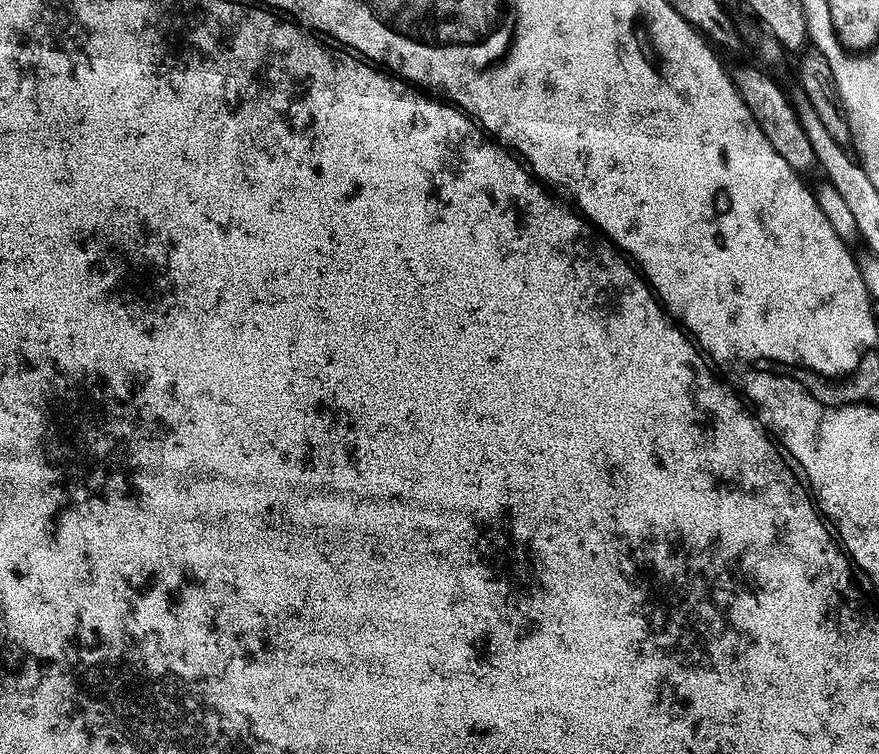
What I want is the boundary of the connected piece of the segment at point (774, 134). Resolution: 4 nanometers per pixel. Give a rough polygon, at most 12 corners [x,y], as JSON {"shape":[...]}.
{"shape":[[746,66],[733,80],[750,114],[795,172],[817,155],[795,105],[775,80]]}

